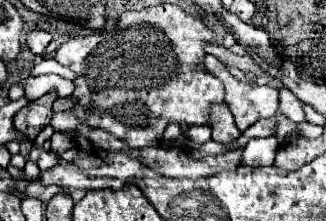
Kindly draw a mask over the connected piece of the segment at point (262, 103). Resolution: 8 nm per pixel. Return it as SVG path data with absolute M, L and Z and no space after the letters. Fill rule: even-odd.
M205 56L201 68L225 84L225 102L235 116L237 128L243 132L261 118L271 118L279 108L279 90L271 86L245 86L235 80L223 62L213 56Z

